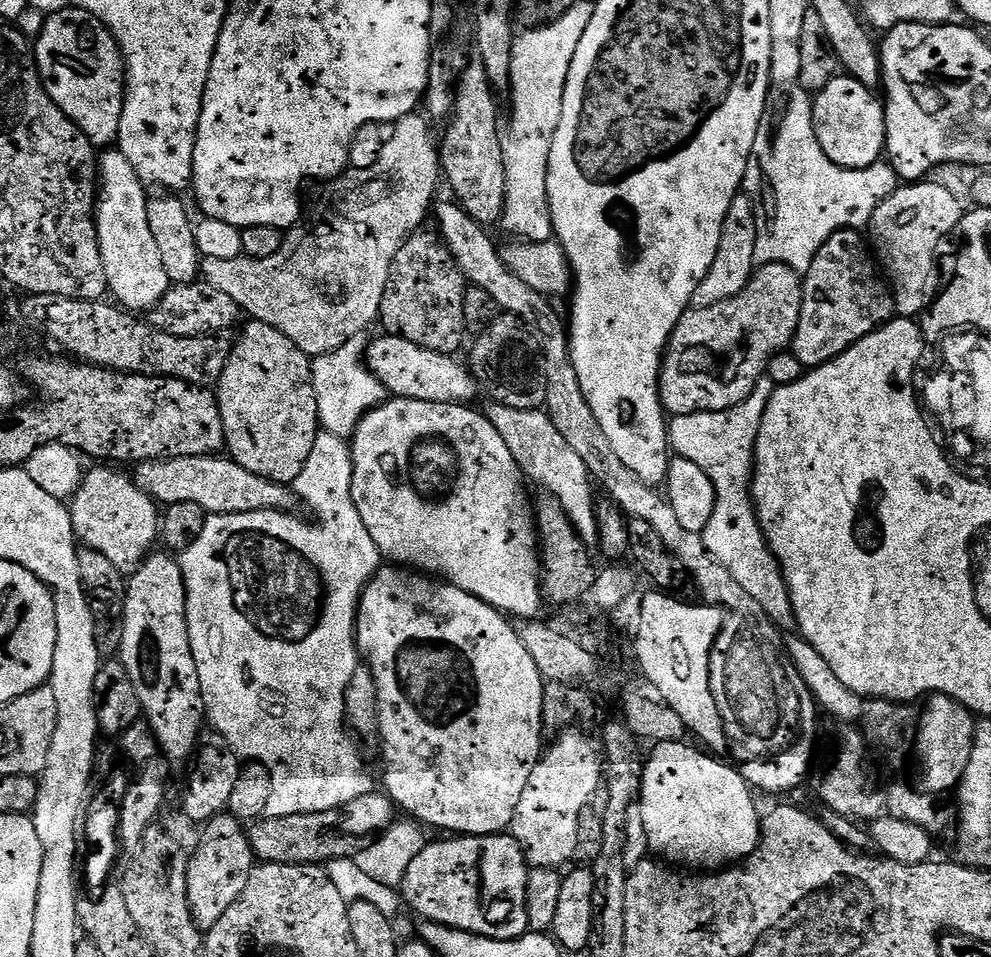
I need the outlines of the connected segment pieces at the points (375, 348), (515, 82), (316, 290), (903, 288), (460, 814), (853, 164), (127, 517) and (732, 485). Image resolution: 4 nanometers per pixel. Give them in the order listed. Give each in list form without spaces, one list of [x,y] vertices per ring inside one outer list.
[[[380,334],[380,337],[371,344],[372,341],[366,348],[368,368],[393,397],[465,406],[473,403],[478,381],[461,361],[461,365],[456,361],[455,355],[426,350],[422,346],[414,346],[414,342],[406,342],[406,338],[387,334]]]
[[[577,2],[573,8],[569,8],[568,11],[563,12],[561,16],[555,17],[551,22],[545,23],[543,26],[532,26],[527,30],[528,32],[524,32],[515,37],[513,46],[512,46],[512,61],[510,62],[510,93],[512,92],[512,121],[507,121],[506,124],[506,135],[502,139],[502,150],[504,151],[504,169],[506,170],[506,202],[504,203],[504,215],[502,217],[502,225],[504,224],[504,228],[508,232],[513,232],[513,237],[519,238],[521,241],[533,244],[534,242],[546,242],[547,240],[553,239],[554,233],[552,231],[552,211],[550,210],[550,206],[548,205],[548,163],[550,162],[550,146],[554,142],[554,134],[558,130],[558,122],[562,118],[562,98],[564,97],[564,91],[566,90],[566,78],[570,74],[570,62],[574,62],[574,50],[578,50],[578,42],[582,42],[582,34],[586,34],[586,26],[590,26],[590,18],[592,17],[592,8],[586,6],[583,8],[583,3]]]
[[[424,114],[403,116],[401,120],[395,121],[387,133],[382,146],[382,155],[378,158],[378,162],[374,162],[374,166],[370,166],[366,170],[352,168],[331,181],[325,187],[328,189],[325,190],[324,197],[321,198],[320,205],[316,208],[316,213],[309,220],[307,217],[303,222],[287,229],[282,242],[282,250],[278,250],[278,254],[273,254],[271,258],[262,258],[261,260],[255,260],[246,255],[238,258],[203,258],[200,265],[200,276],[203,283],[214,286],[214,290],[223,290],[229,298],[234,298],[234,302],[238,302],[240,311],[245,317],[266,322],[266,326],[274,326],[274,330],[286,334],[286,338],[290,338],[290,342],[294,342],[294,346],[298,346],[298,350],[302,350],[310,358],[325,356],[339,348],[347,349],[350,338],[364,336],[367,333],[367,328],[372,323],[375,325],[379,321],[382,294],[386,294],[386,282],[390,278],[390,266],[394,262],[400,247],[408,241],[409,236],[413,232],[421,231],[423,224],[420,223],[427,216],[429,219],[430,209],[437,199],[436,187],[442,184],[442,169],[440,166],[438,140],[437,137],[432,137],[431,127],[433,128],[433,125],[430,123],[427,115]]]
[[[908,182],[897,187],[874,210],[870,247],[892,290],[897,317],[916,318],[925,311],[930,300],[928,279],[936,264],[936,251],[947,236],[949,239],[955,233],[964,214],[965,209],[949,191],[929,182]]]
[[[404,566],[377,568],[360,595],[360,605],[356,611],[356,650],[363,663],[371,670],[378,692],[380,746],[382,761],[384,760],[382,788],[401,813],[409,812],[413,817],[408,816],[421,825],[429,824],[432,828],[445,828],[448,831],[445,833],[461,836],[494,836],[503,833],[511,825],[518,810],[518,801],[522,799],[522,790],[526,790],[526,782],[530,782],[530,774],[540,761],[542,745],[546,740],[542,710],[546,681],[540,675],[538,666],[534,666],[534,658],[530,658],[526,646],[522,646],[516,633],[517,627],[510,623],[512,622],[505,613],[492,608],[476,596],[466,594],[466,590]]]
[[[838,74],[822,91],[815,93],[812,125],[818,146],[840,168],[868,168],[885,155],[886,118],[881,97],[853,76]]]
[[[92,466],[84,473],[84,481],[70,498],[73,533],[85,548],[106,554],[114,566],[125,574],[131,574],[148,559],[157,547],[160,535],[161,505],[131,475],[115,472],[112,466]]]
[[[762,378],[736,408],[675,417],[670,424],[670,448],[679,459],[689,460],[694,462],[694,466],[707,470],[714,482],[716,505],[710,525],[712,557],[730,570],[730,578],[734,578],[734,582],[738,582],[738,586],[742,586],[742,590],[762,606],[769,621],[773,620],[780,628],[792,630],[796,628],[796,615],[792,613],[784,573],[764,541],[764,531],[756,519],[751,490],[756,435],[773,387],[767,378]]]

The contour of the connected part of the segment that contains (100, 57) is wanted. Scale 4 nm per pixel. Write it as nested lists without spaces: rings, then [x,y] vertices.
[[[73,6],[45,19],[40,36],[34,40],[34,55],[46,94],[50,94],[58,110],[74,121],[94,146],[111,145],[108,143],[111,140],[113,143],[120,135],[124,105],[124,56],[116,45],[112,31],[101,20],[94,18],[94,14]]]

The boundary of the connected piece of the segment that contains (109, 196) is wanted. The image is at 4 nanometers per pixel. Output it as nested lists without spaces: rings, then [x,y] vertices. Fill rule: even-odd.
[[[119,150],[101,152],[104,153],[98,156],[98,199],[94,209],[100,267],[106,274],[111,299],[133,314],[144,314],[155,308],[170,287],[162,266],[162,254],[150,230],[150,196],[144,193],[147,192],[145,185],[140,183],[138,174],[134,174],[134,166],[130,166],[126,154]]]

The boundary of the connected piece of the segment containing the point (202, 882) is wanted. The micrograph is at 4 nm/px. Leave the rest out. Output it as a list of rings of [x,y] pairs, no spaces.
[[[231,814],[215,816],[203,825],[200,841],[188,857],[188,901],[190,914],[200,927],[201,933],[208,933],[218,926],[218,918],[238,902],[242,890],[246,890],[246,882],[250,882],[252,869],[258,861],[252,855],[252,847],[248,841],[245,825]]]

